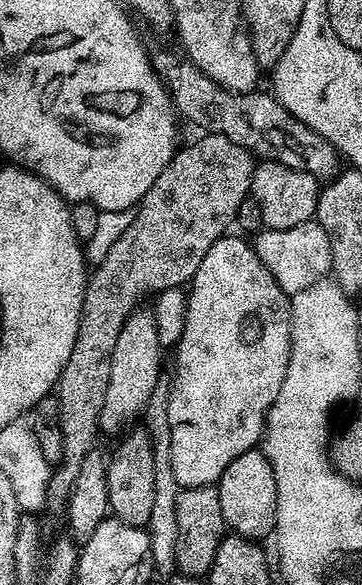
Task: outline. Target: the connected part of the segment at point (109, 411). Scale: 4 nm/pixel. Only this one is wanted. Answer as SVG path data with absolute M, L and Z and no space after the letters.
M137 308L126 324L122 324L122 332L118 332L118 341L114 344L114 356L110 360L110 384L106 384L106 400L100 413L101 431L127 431L135 423L132 421L135 418L137 421L143 415L150 392L154 392L154 384L158 384L162 369L160 353L162 347L151 309Z

